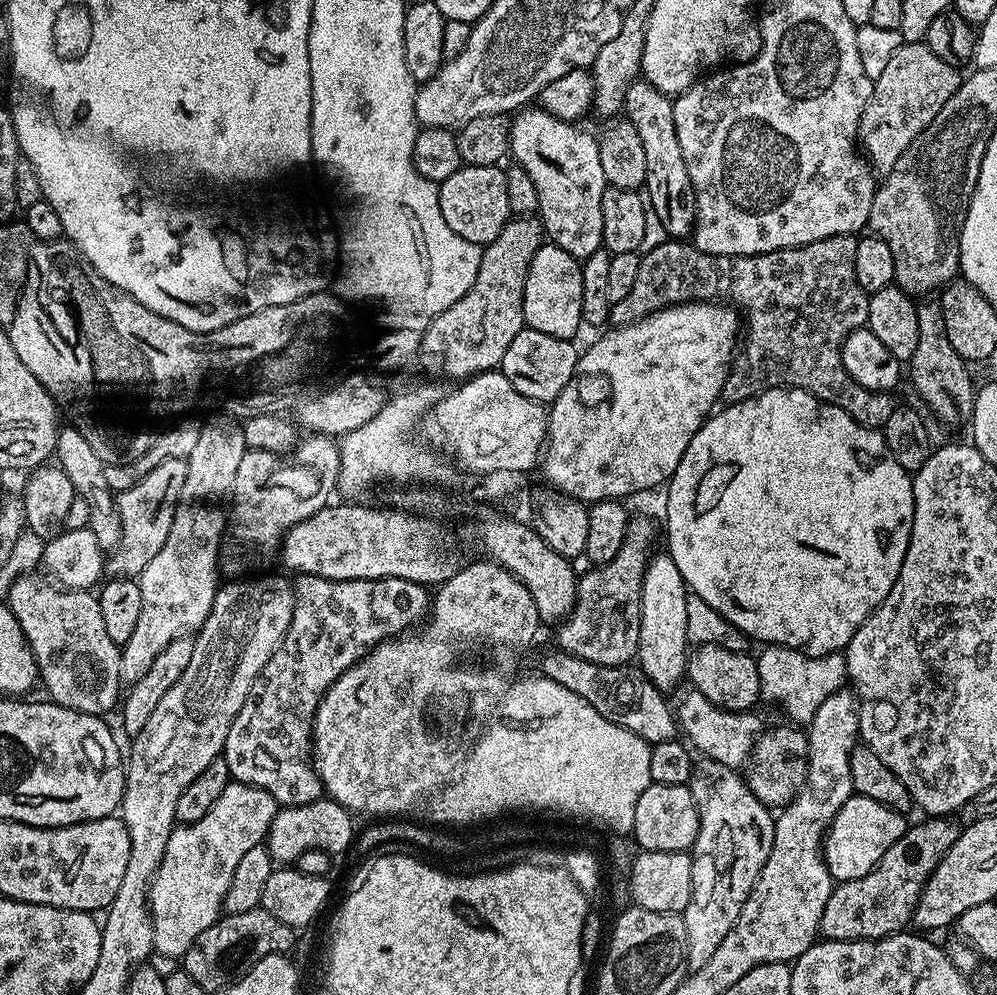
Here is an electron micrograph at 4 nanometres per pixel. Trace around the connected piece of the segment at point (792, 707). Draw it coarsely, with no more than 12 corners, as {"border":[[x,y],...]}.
{"border":[[764,646],[760,694],[791,723],[812,723],[848,680],[843,651]]}

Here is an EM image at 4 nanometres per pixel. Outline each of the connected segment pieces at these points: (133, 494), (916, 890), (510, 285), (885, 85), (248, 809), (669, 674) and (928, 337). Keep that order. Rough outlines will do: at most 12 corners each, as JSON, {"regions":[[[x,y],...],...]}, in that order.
{"regions":[[[187,460],[162,462],[119,493],[112,578],[136,578],[162,550]],[[924,818],[870,874],[837,883],[826,940],[907,929],[924,883],[960,836]],[[539,219],[483,245],[474,286],[436,315],[418,360],[471,378],[526,327]],[[904,42],[858,133],[887,174],[960,89],[957,65]],[[229,782],[172,829],[150,881],[154,948],[171,958],[220,919],[238,862],[278,805]],[[667,554],[646,566],[636,660],[655,688],[683,681],[690,589]],[[916,305],[918,346],[906,376],[944,424],[967,425],[974,387],[942,310]]]}

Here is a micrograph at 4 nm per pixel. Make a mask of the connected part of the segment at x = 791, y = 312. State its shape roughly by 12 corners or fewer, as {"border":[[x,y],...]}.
{"border":[[855,235],[757,256],[668,238],[640,256],[613,325],[674,304],[746,317],[722,393],[801,388],[880,430],[840,320],[868,319]]}

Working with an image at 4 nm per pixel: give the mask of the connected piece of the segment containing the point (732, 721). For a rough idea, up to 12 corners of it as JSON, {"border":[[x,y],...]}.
{"border":[[695,690],[674,708],[697,753],[747,765],[762,731],[752,710],[725,712]]}

